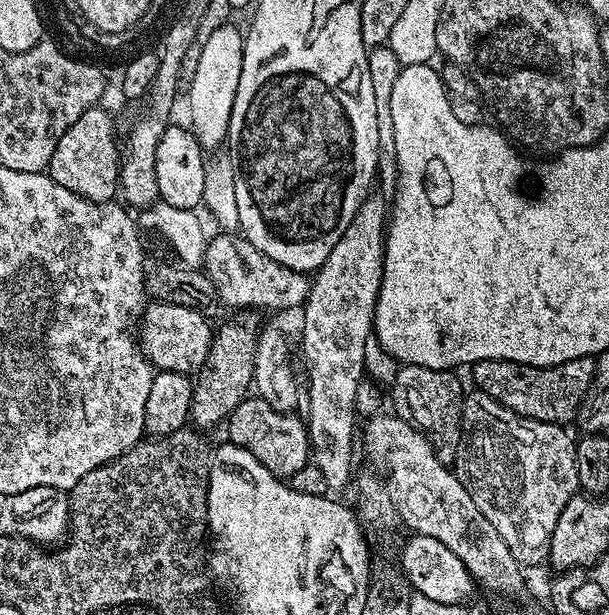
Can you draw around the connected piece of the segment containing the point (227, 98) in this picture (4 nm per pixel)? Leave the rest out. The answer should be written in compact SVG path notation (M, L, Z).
M234 25L215 30L209 41L202 43L201 61L198 62L197 75L193 85L185 94L191 106L190 130L203 148L222 148L224 146L229 117L233 113L233 97L237 97L237 81L241 81L241 61L243 60L243 36Z

